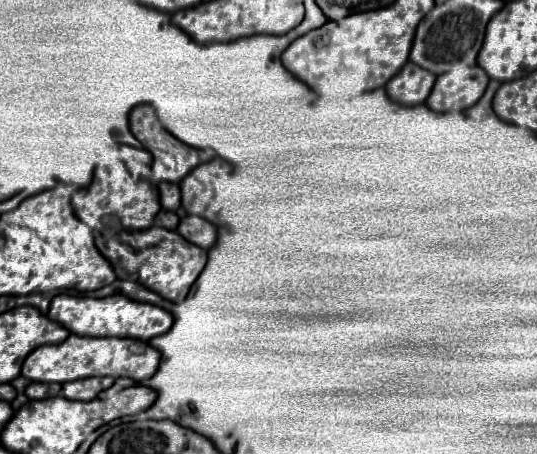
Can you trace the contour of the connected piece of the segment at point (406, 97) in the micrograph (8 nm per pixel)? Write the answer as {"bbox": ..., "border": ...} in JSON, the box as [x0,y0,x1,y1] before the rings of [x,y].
{"bbox":[388,61,436,105],"border":[[[408,61],[398,75],[394,75],[388,85],[388,97],[400,105],[420,105],[428,99],[434,87],[436,75]]]}

